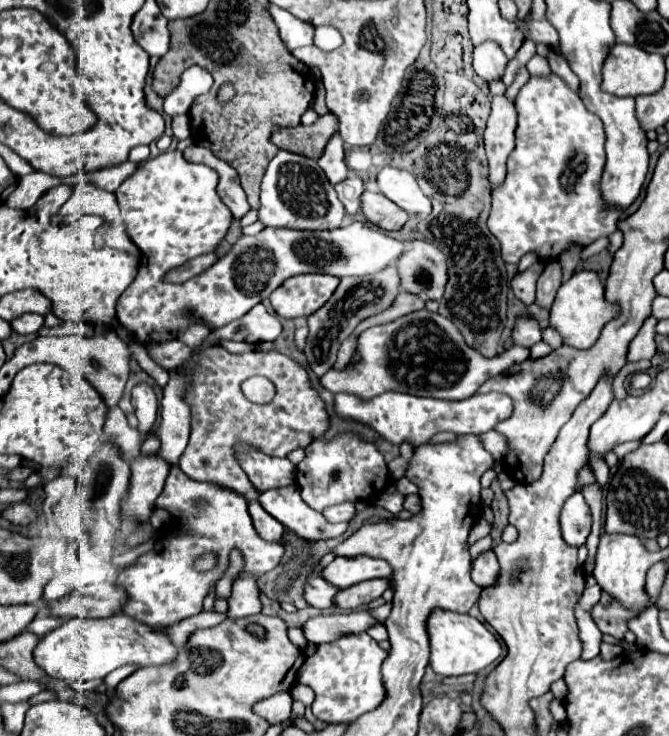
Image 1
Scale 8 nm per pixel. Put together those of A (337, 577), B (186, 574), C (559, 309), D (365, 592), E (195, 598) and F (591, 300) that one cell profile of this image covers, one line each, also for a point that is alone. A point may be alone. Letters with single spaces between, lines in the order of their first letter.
A
B E
C F
D

